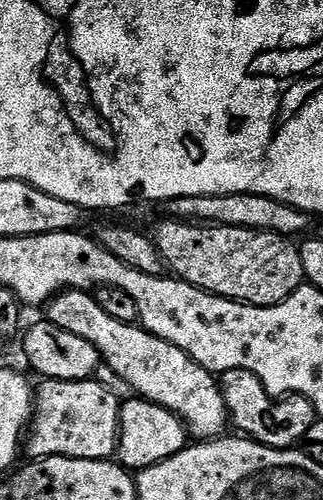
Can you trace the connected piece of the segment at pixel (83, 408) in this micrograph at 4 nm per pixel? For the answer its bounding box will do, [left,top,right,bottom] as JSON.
[25,378,121,462]

